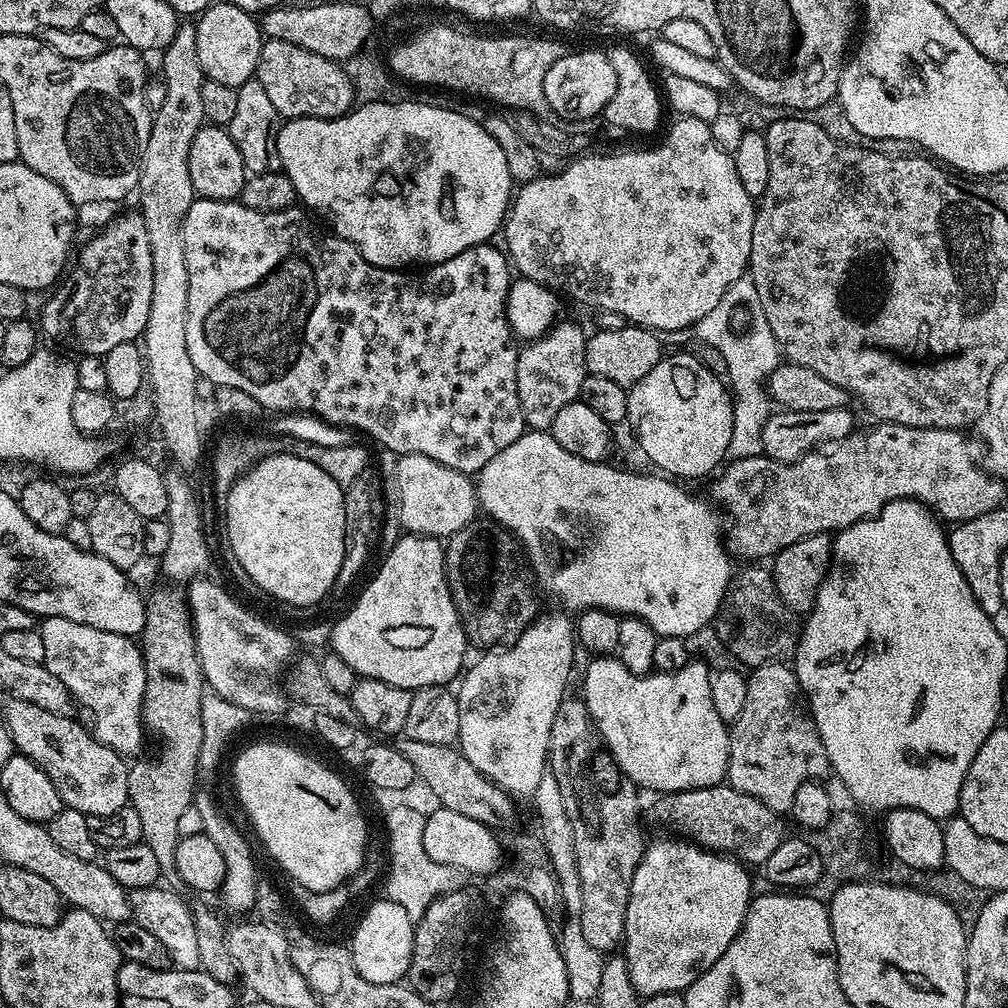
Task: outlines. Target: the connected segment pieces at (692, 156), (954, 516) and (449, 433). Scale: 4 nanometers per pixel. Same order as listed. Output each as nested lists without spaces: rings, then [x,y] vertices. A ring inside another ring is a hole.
[[[682,116],[675,122],[677,124],[669,130],[668,137],[657,148],[640,148],[637,152],[612,152],[609,156],[581,155],[565,163],[565,168],[553,176],[541,174],[536,180],[521,183],[502,225],[502,237],[504,236],[505,242],[508,243],[506,252],[515,271],[523,279],[544,284],[557,294],[565,292],[566,295],[573,296],[578,303],[585,304],[586,307],[592,308],[591,310],[622,314],[633,325],[650,328],[660,334],[680,332],[683,328],[691,329],[702,318],[706,318],[706,314],[710,314],[710,310],[714,310],[714,306],[722,302],[722,294],[726,294],[726,290],[730,290],[730,286],[734,286],[734,282],[738,282],[738,278],[748,271],[756,204],[754,197],[746,194],[742,187],[735,159],[714,142],[709,121]]]
[[[883,422],[875,426],[865,432],[853,430],[846,438],[821,444],[793,464],[783,464],[763,454],[731,461],[711,481],[711,499],[717,505],[724,504],[732,515],[732,529],[726,532],[729,553],[736,558],[741,556],[744,562],[764,562],[810,534],[835,534],[859,520],[869,519],[892,500],[918,500],[944,522],[978,518],[978,514],[986,514],[1005,503],[1005,481],[993,476],[982,463],[979,439],[971,440],[968,434],[954,428],[915,428]]]
[[[203,198],[193,199],[190,210],[184,219],[182,226],[182,242],[186,250],[186,274],[190,274],[190,290],[188,291],[188,317],[186,318],[186,350],[190,350],[190,362],[194,362],[197,373],[209,380],[212,386],[232,386],[235,389],[246,390],[251,398],[257,400],[261,409],[269,408],[272,414],[283,413],[308,413],[317,416],[327,423],[336,424],[338,427],[365,432],[368,436],[373,436],[380,444],[385,444],[390,451],[396,452],[400,456],[406,454],[422,454],[426,458],[434,458],[434,462],[442,462],[442,466],[450,466],[450,470],[478,474],[494,454],[502,454],[506,446],[511,446],[513,442],[518,442],[518,438],[524,435],[526,425],[524,422],[522,402],[518,400],[518,340],[514,335],[510,322],[508,321],[508,288],[514,279],[510,271],[510,260],[503,251],[492,248],[491,243],[475,244],[473,248],[462,250],[454,258],[444,260],[440,264],[421,267],[419,270],[397,270],[395,268],[379,268],[366,258],[350,242],[346,242],[342,237],[333,234],[331,231],[316,229],[317,221],[303,207],[293,206],[286,210],[277,212],[259,212],[252,210],[250,206],[242,206],[239,199],[235,200],[205,200]]]

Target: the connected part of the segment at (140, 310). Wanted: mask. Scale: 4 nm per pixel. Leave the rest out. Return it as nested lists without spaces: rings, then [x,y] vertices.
[[[132,210],[114,217],[78,252],[62,283],[45,302],[38,324],[47,339],[49,336],[73,348],[76,354],[104,357],[114,350],[114,346],[122,346],[122,342],[139,341],[144,334],[146,318],[150,318],[154,264],[150,259],[150,237],[146,235],[142,214]]]

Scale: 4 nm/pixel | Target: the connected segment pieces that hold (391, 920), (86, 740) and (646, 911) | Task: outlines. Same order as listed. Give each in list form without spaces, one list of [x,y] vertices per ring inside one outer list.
[[[387,898],[376,900],[364,912],[364,917],[356,924],[350,951],[352,964],[366,978],[375,984],[398,984],[407,977],[410,958],[414,950],[416,924],[406,910]]]
[[[15,698],[7,701],[3,723],[8,726],[15,751],[36,763],[54,782],[61,805],[78,810],[84,816],[105,816],[129,807],[129,765],[121,753],[105,748],[87,727],[75,724],[72,716],[50,714],[34,702]]]
[[[664,835],[668,836],[653,844],[651,841],[645,847],[644,857],[638,862],[630,882],[630,898],[626,906],[622,955],[630,970],[630,982],[634,982],[634,990],[642,998],[686,990],[703,972],[710,970],[739,934],[748,905],[754,899],[749,869],[740,860],[709,851],[688,838],[675,840],[675,835]]]

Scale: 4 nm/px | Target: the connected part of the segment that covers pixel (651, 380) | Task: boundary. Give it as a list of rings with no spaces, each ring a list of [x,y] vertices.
[[[676,352],[673,356],[665,355],[654,366],[654,370],[646,374],[646,378],[642,378],[634,387],[628,389],[627,423],[632,424],[633,430],[636,431],[636,440],[640,443],[641,450],[648,455],[650,463],[657,464],[660,467],[657,469],[669,477],[688,481],[696,480],[699,476],[711,477],[725,463],[734,418],[732,397],[725,381],[706,370],[706,366],[702,366],[702,362],[698,362],[696,356],[684,352]]]

